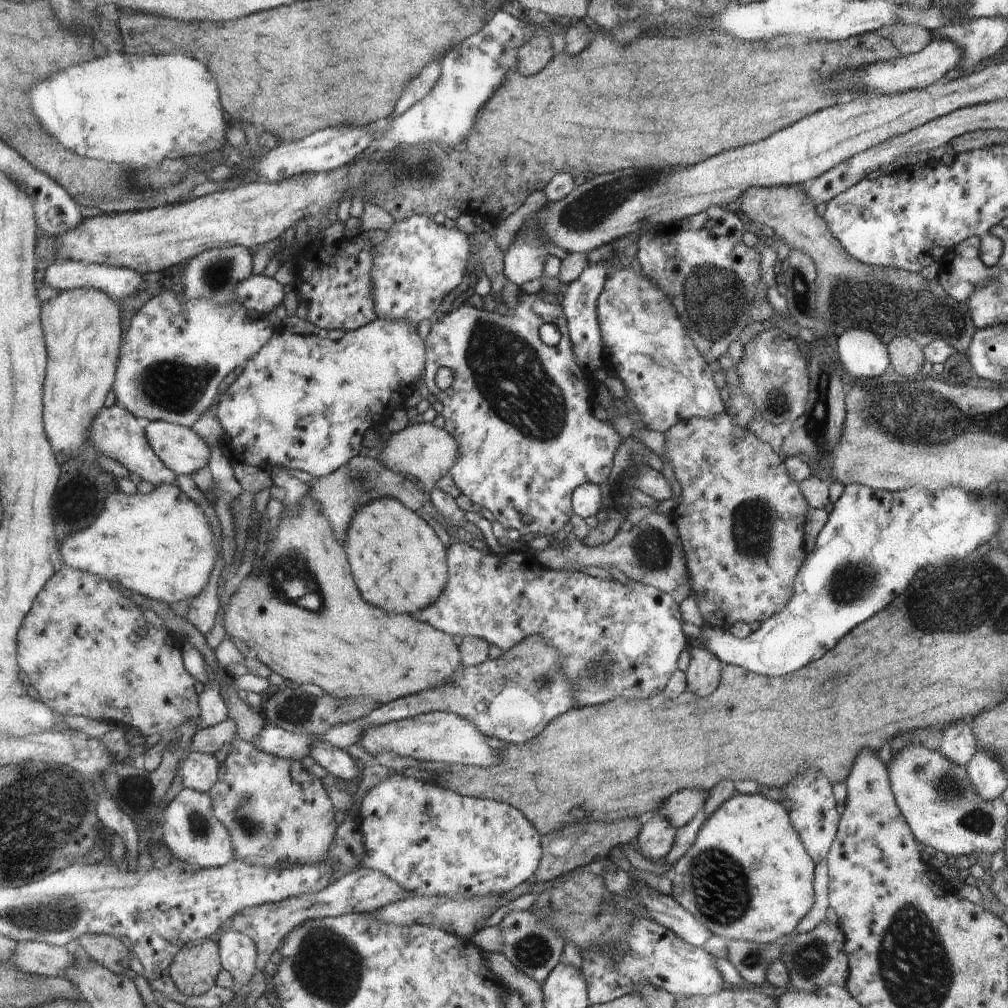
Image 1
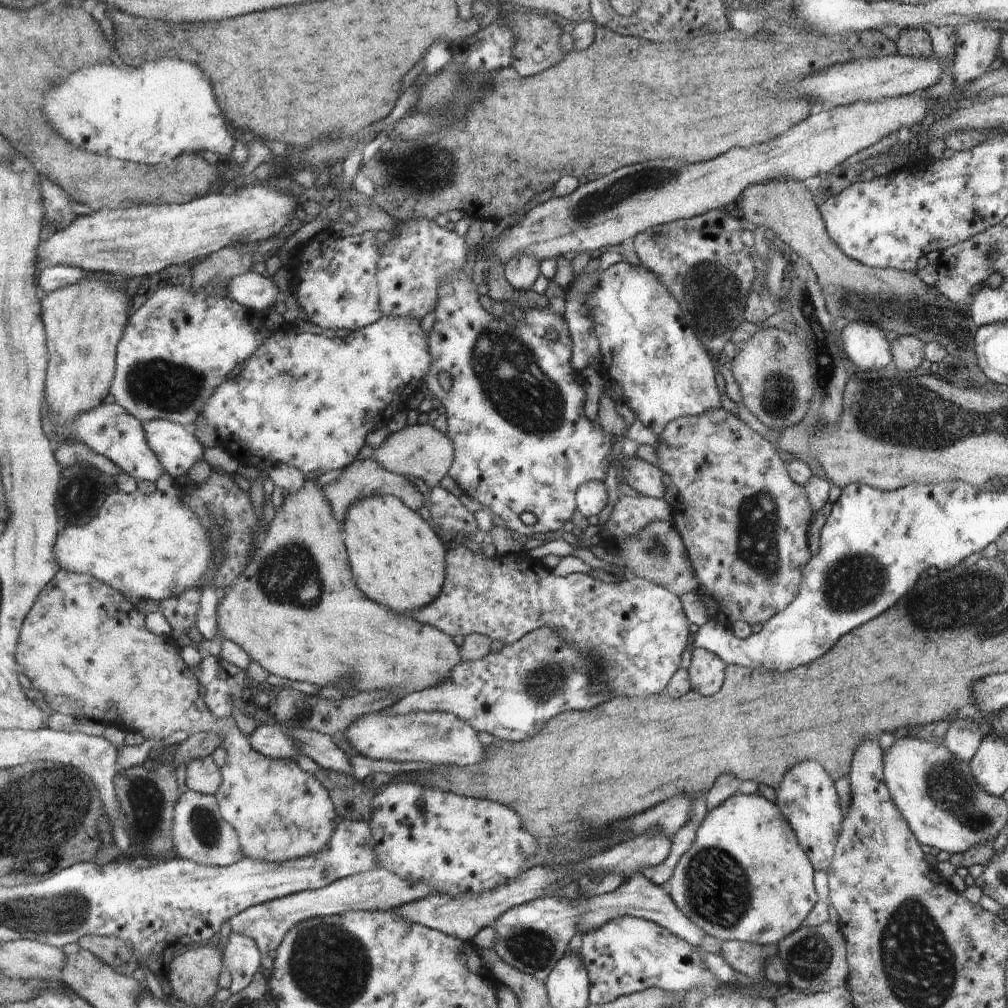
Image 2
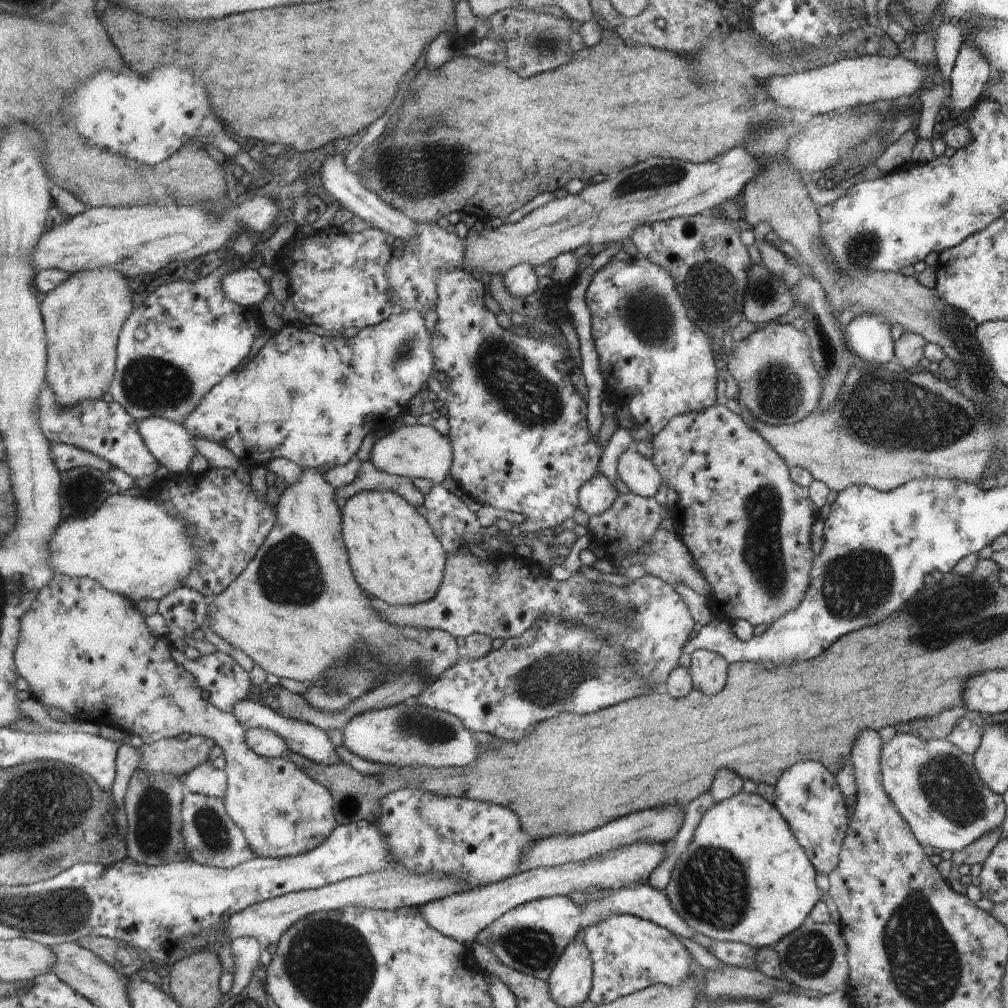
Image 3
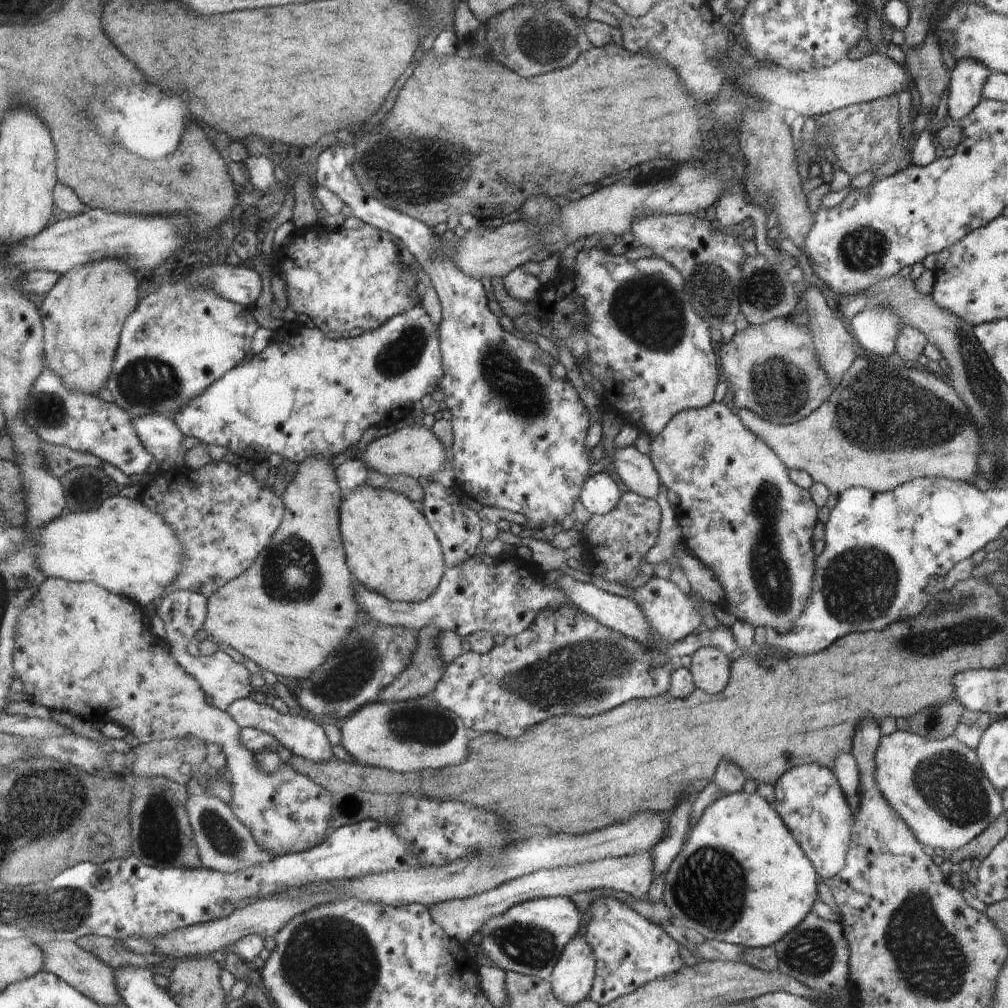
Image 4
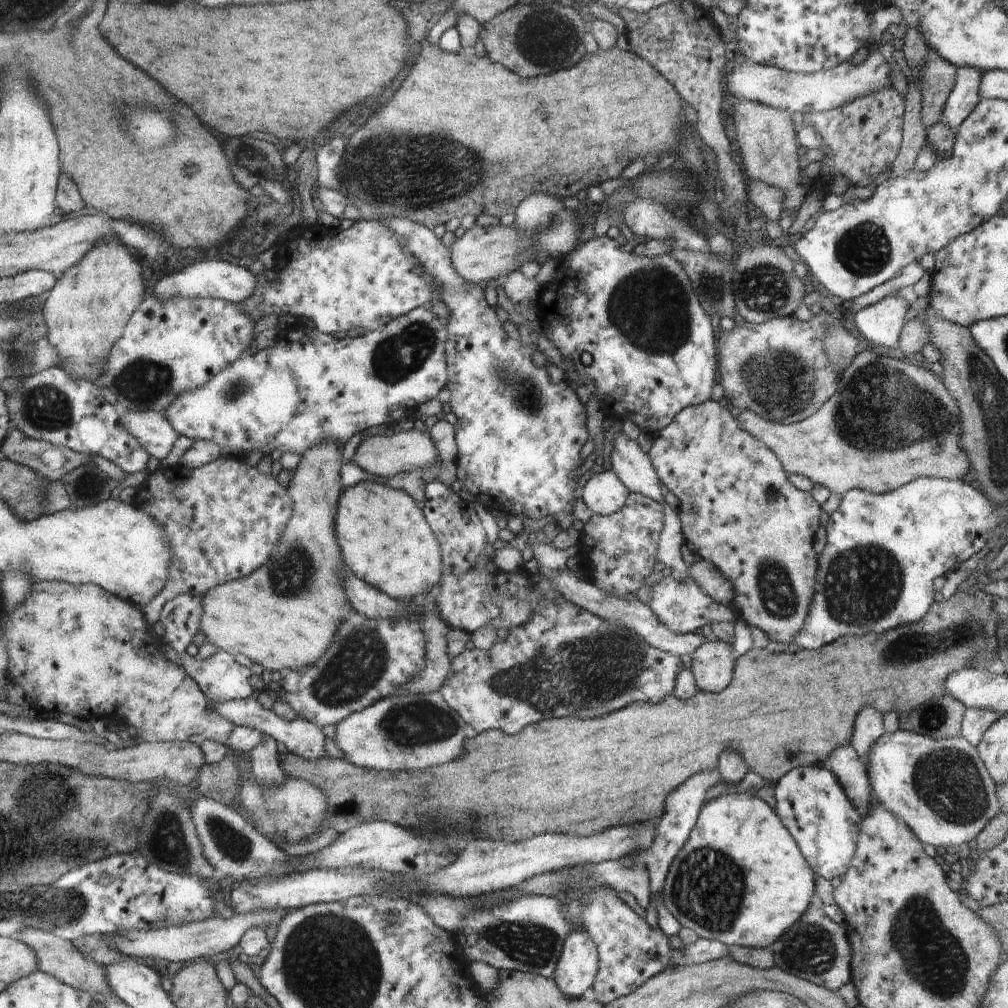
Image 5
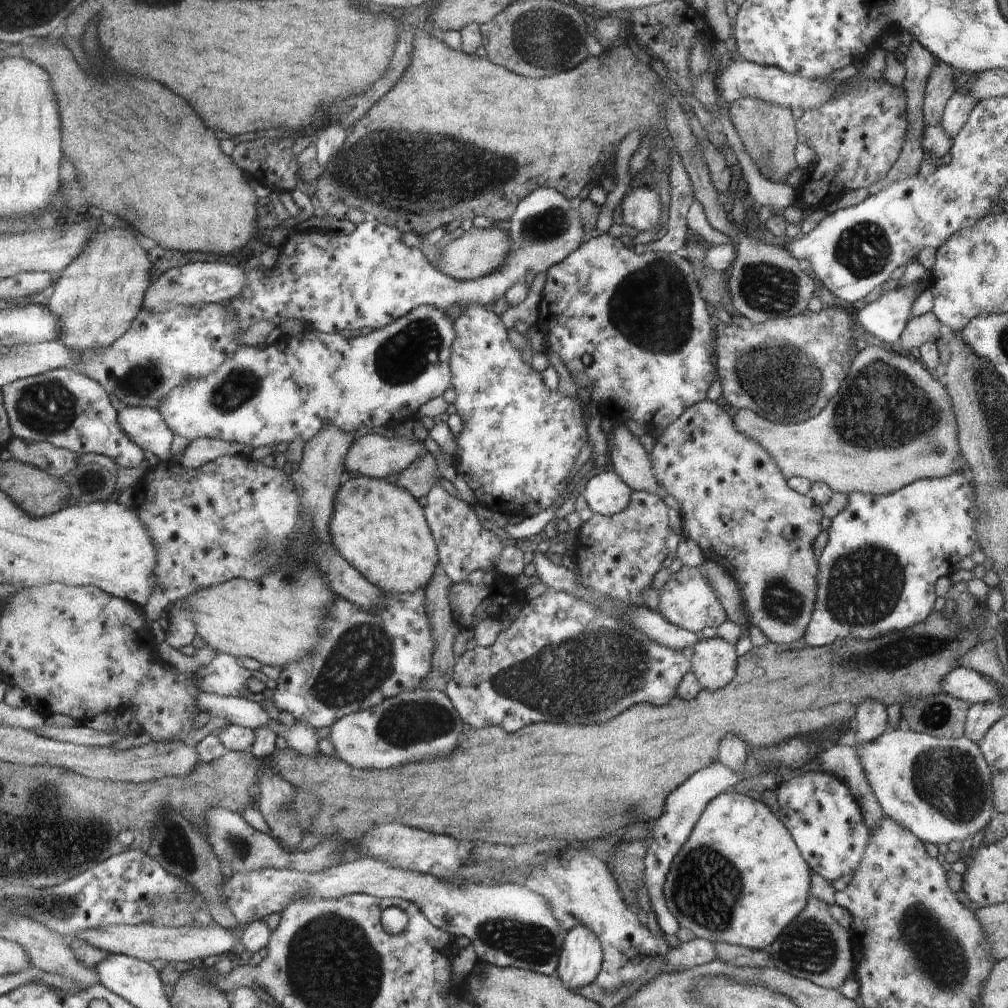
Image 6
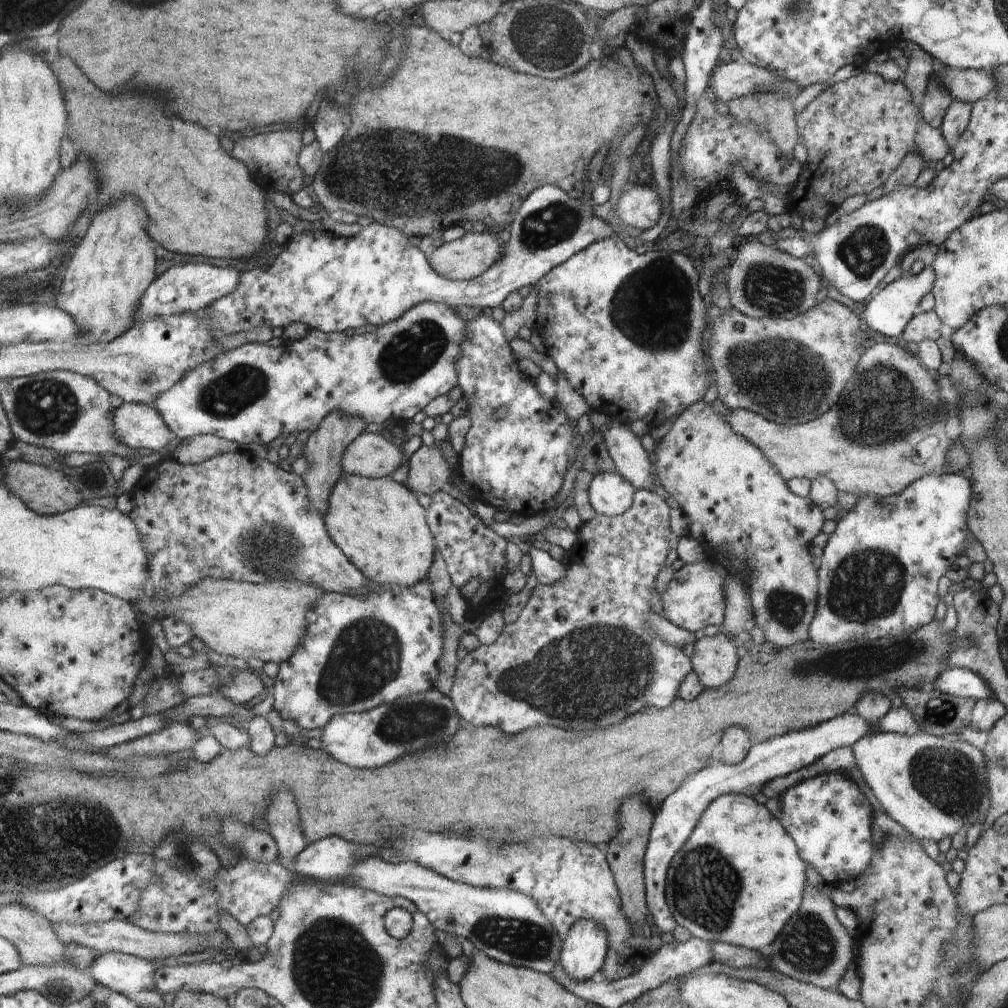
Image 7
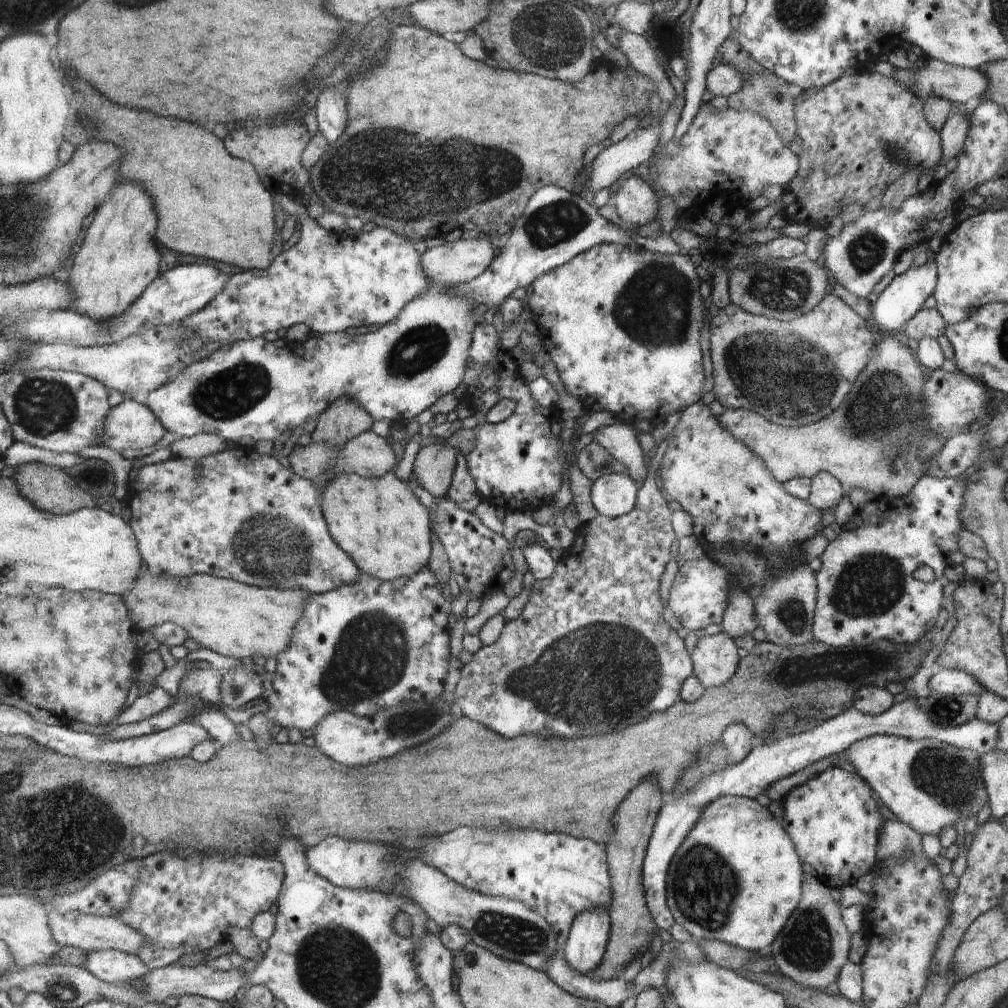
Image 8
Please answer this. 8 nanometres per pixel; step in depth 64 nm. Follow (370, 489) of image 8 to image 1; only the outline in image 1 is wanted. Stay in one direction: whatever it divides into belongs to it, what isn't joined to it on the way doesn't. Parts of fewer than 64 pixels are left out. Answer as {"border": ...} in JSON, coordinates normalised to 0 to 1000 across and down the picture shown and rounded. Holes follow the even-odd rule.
{"border":[[[380,493],[353,506],[343,526],[343,548],[357,589],[379,605],[416,609],[432,600],[443,583],[438,538],[417,512],[391,494]]]}

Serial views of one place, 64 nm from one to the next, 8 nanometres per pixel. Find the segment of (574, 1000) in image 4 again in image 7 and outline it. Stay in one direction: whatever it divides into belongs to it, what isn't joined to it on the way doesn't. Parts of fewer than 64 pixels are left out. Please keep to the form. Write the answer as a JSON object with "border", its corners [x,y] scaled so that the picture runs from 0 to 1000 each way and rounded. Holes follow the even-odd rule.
{"border":[[[589,912],[573,913],[560,931],[556,956],[569,972],[581,973],[597,960],[603,944],[603,923]]]}

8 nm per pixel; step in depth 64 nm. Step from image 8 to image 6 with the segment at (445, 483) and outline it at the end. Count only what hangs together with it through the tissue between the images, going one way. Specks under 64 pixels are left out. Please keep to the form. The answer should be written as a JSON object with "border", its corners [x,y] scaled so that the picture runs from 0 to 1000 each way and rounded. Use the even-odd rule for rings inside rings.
{"border":[[[425,448],[424,452],[417,453],[411,460],[401,465],[393,480],[408,487],[413,494],[417,494],[423,492],[431,481],[437,480],[438,473],[434,466],[433,455]]]}

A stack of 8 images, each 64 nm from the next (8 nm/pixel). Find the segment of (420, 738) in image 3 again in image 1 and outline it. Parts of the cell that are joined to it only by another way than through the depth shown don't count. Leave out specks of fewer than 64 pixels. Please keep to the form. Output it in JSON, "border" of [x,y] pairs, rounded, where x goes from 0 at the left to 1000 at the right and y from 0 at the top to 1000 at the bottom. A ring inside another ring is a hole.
{"border":[[[433,705],[397,715],[383,716],[365,724],[356,739],[365,747],[387,746],[400,752],[408,751],[418,755],[436,755],[445,758],[486,761],[496,756],[497,746],[490,744],[481,736],[479,726],[466,712],[450,706]]]}

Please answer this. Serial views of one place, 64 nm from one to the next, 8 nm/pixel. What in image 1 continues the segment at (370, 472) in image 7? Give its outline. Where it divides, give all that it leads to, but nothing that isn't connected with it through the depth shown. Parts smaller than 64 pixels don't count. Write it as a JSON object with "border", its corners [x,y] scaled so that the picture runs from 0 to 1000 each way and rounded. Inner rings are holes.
{"border":[[[428,420],[405,423],[389,433],[382,440],[377,457],[390,468],[411,472],[421,481],[423,489],[431,485],[432,477],[442,472],[454,456],[455,438],[440,425],[433,425]]]}

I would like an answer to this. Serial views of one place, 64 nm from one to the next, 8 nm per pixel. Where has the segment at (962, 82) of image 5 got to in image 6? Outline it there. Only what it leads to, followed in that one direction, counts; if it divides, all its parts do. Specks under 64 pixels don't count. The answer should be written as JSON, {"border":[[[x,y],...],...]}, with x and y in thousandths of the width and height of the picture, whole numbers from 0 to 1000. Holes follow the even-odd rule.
{"border":[[[948,88],[939,99],[939,104],[936,109],[932,123],[939,131],[940,135],[944,137],[945,141],[947,135],[951,134],[954,126],[958,123],[962,110],[968,105],[969,101],[966,96],[951,88]]]}

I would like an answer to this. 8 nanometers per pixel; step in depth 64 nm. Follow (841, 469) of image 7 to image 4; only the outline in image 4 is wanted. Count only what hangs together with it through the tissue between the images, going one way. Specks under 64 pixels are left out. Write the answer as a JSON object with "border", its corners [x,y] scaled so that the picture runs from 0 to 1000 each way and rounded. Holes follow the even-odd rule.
{"border":[[[863,352],[850,353],[836,373],[821,397],[796,418],[773,422],[754,415],[745,407],[732,406],[730,410],[738,423],[753,432],[784,466],[801,468],[808,479],[815,479],[823,489],[831,491],[845,483],[857,483],[870,489],[883,488],[909,473],[959,477],[970,468],[975,450],[974,431],[963,416],[962,405],[942,381],[929,377],[926,369],[919,369],[919,364],[887,365],[873,357],[869,359]]]}

